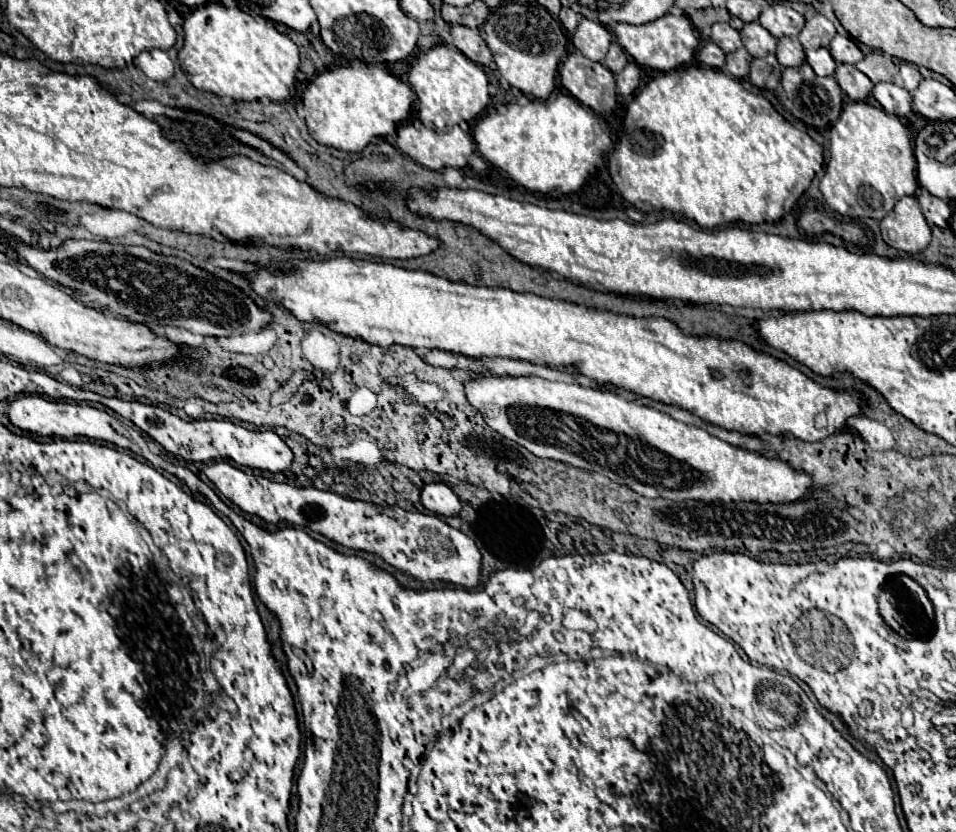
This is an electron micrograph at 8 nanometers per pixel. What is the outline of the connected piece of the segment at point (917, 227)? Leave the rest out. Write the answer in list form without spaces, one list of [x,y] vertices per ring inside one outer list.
[[[901,197],[893,211],[881,221],[881,235],[889,247],[905,253],[919,253],[931,241],[931,229],[923,219],[915,197]]]

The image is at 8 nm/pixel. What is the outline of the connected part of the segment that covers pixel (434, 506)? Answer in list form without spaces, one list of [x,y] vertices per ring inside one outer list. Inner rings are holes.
[[[445,483],[425,485],[421,491],[421,503],[425,509],[429,509],[437,515],[443,515],[443,517],[451,517],[451,515],[457,515],[461,511],[459,497]]]

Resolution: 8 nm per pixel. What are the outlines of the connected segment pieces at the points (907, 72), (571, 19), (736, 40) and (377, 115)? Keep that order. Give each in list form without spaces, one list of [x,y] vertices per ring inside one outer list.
[[[901,63],[894,82],[900,87],[905,87],[907,91],[915,91],[921,79],[923,79],[923,77],[921,77],[917,65],[913,65],[913,63]]]
[[[563,7],[561,13],[559,13],[559,19],[561,23],[567,27],[567,31],[575,31],[577,29],[577,23],[579,23],[579,15],[575,11],[571,11],[569,7]]]
[[[715,23],[711,31],[711,41],[719,45],[725,53],[731,53],[743,45],[739,31],[735,31],[729,23]]]
[[[377,65],[337,67],[317,75],[303,93],[303,105],[311,109],[307,127],[311,137],[327,147],[341,151],[361,151],[373,137],[387,137],[395,133],[397,123],[407,119],[415,93],[401,79]]]

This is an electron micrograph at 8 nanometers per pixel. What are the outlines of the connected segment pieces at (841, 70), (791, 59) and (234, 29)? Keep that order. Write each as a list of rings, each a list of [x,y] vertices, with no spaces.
[[[839,63],[837,69],[835,69],[835,79],[837,83],[841,85],[841,89],[855,101],[861,101],[865,99],[871,89],[873,89],[873,83],[867,75],[863,75],[855,65],[845,65],[845,63]]]
[[[781,37],[777,43],[777,59],[783,67],[799,67],[805,61],[803,47],[797,37]]]
[[[205,3],[185,17],[183,35],[185,43],[177,57],[193,87],[235,101],[255,101],[261,97],[285,101],[291,97],[299,49],[269,19],[255,19],[237,7]]]

